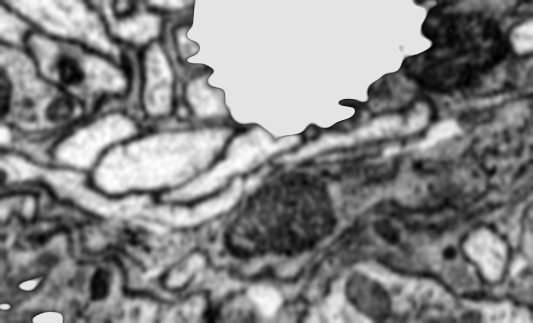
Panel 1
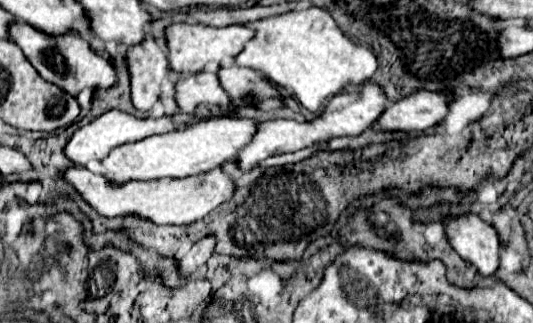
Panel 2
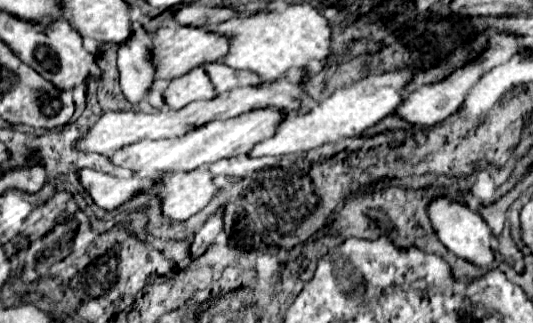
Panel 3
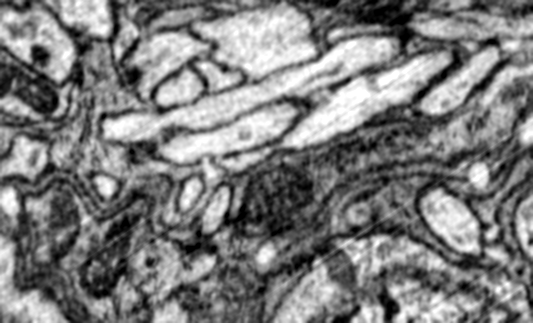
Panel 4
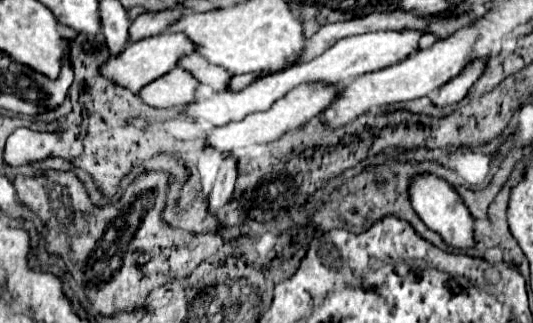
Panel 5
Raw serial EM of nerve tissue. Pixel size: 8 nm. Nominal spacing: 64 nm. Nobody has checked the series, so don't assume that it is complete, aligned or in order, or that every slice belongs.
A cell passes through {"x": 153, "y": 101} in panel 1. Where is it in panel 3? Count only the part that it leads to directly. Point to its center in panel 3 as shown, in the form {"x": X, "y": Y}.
{"x": 137, "y": 72}

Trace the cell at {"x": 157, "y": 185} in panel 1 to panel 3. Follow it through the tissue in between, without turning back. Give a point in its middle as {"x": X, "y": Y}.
{"x": 221, "y": 140}

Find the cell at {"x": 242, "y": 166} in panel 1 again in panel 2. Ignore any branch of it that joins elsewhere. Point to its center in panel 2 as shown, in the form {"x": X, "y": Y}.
{"x": 349, "y": 114}

